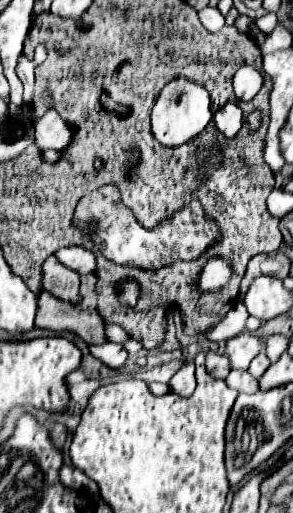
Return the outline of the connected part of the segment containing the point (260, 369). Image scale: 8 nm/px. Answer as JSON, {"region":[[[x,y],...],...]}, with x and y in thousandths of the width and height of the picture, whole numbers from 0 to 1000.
{"region":[[[884,688],[884,692],[857,704],[857,712],[850,712],[850,727],[857,727],[870,739],[884,739],[884,735],[911,723],[918,712],[925,712],[925,704],[911,700],[911,692],[904,692],[904,688]]]}

